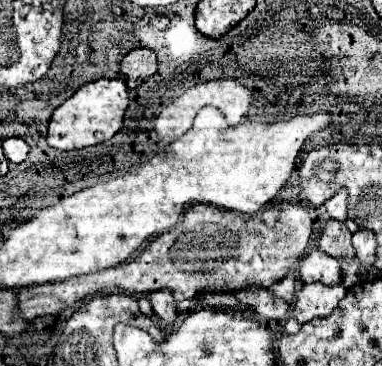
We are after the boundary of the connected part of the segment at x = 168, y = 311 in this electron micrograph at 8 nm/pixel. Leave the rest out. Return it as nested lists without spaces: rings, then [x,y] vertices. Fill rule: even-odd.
[[[162,289],[162,291],[154,291],[148,295],[150,297],[150,303],[152,303],[152,309],[156,313],[158,319],[166,321],[166,323],[174,323],[176,317],[178,317],[178,307],[176,307],[176,301],[170,293],[170,289]]]

